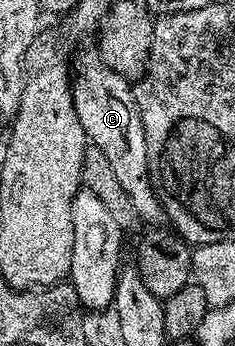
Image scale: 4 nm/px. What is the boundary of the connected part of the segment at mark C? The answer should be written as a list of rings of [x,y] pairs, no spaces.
[[[89,61],[86,65],[76,66],[73,83],[73,102],[75,115],[79,115],[79,123],[83,123],[86,138],[103,155],[115,170],[115,179],[119,179],[123,191],[127,191],[131,207],[135,207],[138,218],[150,226],[157,227],[166,220],[165,209],[153,191],[153,180],[149,177],[147,163],[147,139],[143,135],[143,123],[139,119],[139,111],[135,103],[133,85],[117,74],[113,69]]]

